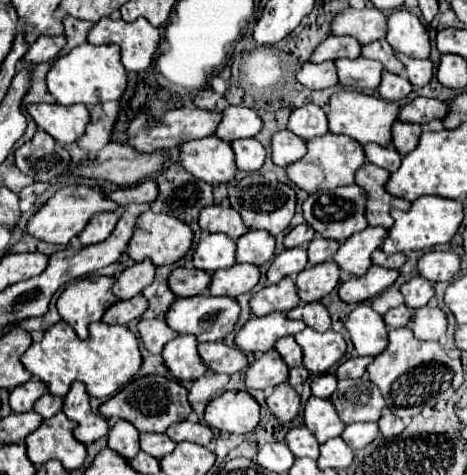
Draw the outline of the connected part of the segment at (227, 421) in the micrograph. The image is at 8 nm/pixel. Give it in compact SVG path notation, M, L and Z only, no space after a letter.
M225 391L205 409L209 427L227 433L249 433L259 423L259 403L247 391Z

